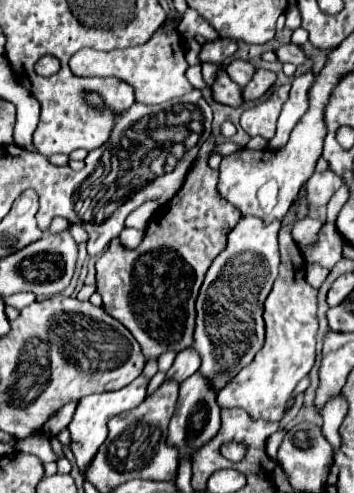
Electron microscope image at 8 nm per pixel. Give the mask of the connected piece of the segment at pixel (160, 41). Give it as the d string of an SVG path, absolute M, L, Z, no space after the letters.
M163 27L157 29L157 33L143 45L135 45L129 49L117 49L117 51L95 51L95 49L83 49L77 51L69 59L69 67L73 75L83 77L117 77L133 87L135 101L155 105L165 103L167 99L181 97L193 89L193 85L187 81L185 71L189 67L185 59L185 45L181 45L181 35L175 31L175 35L163 35Z

